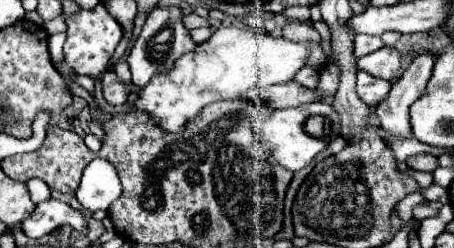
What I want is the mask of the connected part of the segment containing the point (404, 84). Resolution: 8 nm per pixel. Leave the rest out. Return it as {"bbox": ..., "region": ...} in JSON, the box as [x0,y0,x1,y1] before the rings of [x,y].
{"bbox":[375,52,433,136],"region":[[[423,52],[417,56],[403,76],[393,84],[393,90],[387,100],[379,102],[375,112],[381,120],[381,128],[391,134],[391,136],[409,136],[411,126],[409,126],[409,106],[423,94],[427,80],[431,78],[433,72],[433,52]]]}

